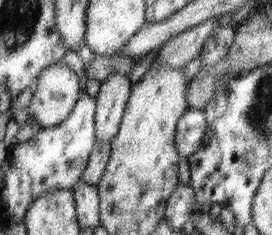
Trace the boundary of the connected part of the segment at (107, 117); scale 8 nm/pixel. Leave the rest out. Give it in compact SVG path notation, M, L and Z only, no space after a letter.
M114 73L96 95L97 140L112 142L119 134L133 84L126 75Z

